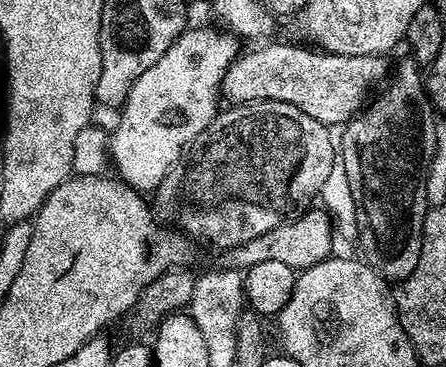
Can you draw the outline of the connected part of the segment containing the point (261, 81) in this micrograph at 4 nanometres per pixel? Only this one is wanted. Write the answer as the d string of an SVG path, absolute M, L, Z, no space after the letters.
M267 44L264 48L257 49L256 52L244 51L236 56L235 61L229 66L223 79L222 95L226 99L228 96L232 105L251 104L254 100L289 102L289 106L297 106L297 110L305 110L305 114L309 114L309 118L317 118L317 122L328 126L334 126L334 124L343 126L368 103L372 95L370 92L375 87L378 89L388 79L389 64L387 68L388 57L386 55L346 56L307 48L298 48L295 44Z

